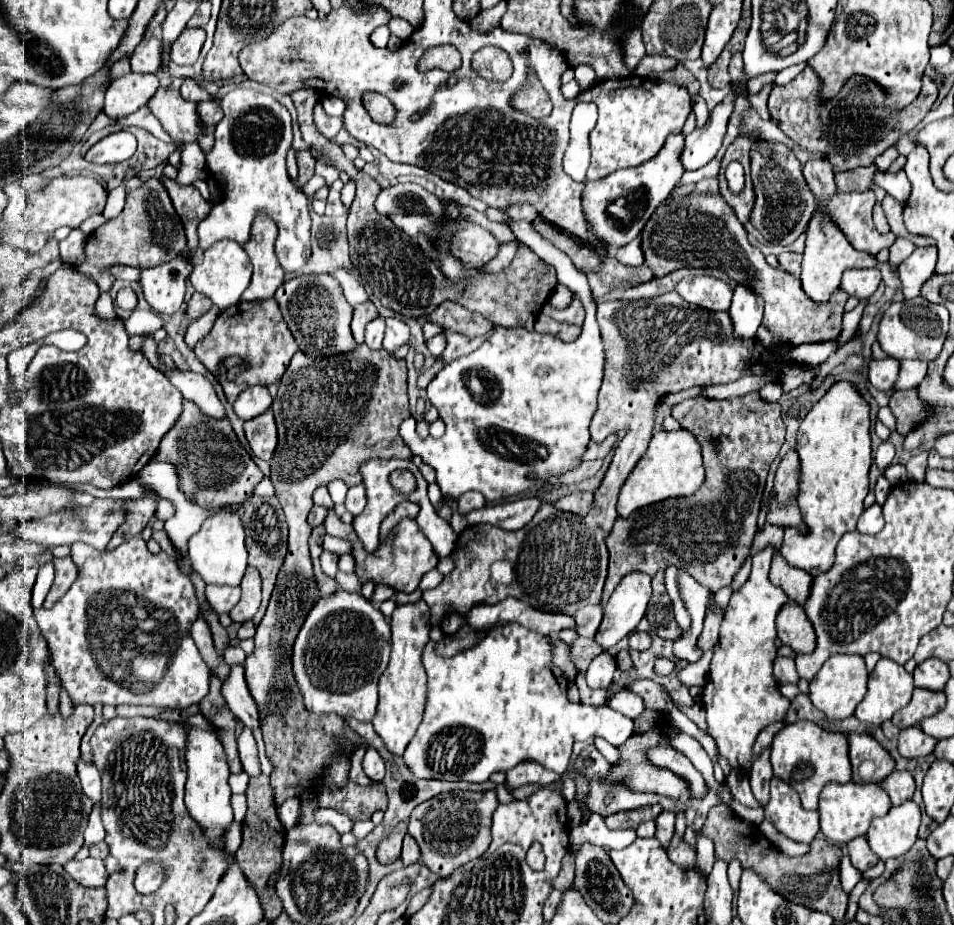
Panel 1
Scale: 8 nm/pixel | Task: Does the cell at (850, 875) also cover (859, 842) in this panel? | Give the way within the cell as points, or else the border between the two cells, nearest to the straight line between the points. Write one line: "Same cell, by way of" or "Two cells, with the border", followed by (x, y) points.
Two cells, with the border (848, 853), (852, 865), (854, 865), (856, 869), (859, 869), (863, 872)

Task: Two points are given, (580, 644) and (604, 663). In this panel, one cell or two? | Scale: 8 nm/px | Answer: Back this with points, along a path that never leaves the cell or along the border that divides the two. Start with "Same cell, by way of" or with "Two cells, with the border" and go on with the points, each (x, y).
Two cells, with the border (585, 673), (588, 670), (590, 663), (598, 655), (600, 655), (600, 653), (603, 653), (605, 650)

